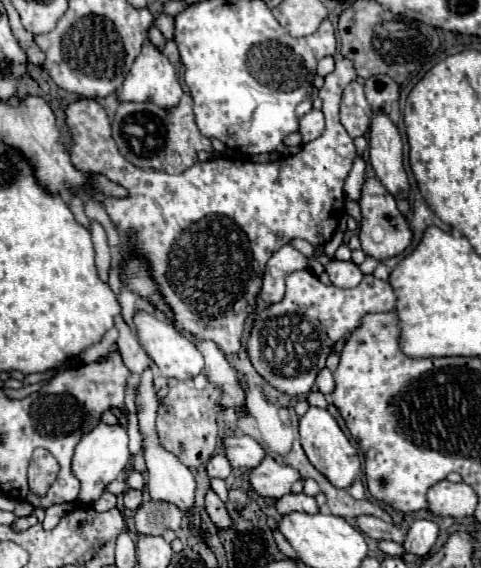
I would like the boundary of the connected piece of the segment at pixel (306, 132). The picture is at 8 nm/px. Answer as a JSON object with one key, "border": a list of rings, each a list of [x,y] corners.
{"border":[[[312,109],[308,115],[304,115],[300,119],[300,129],[298,131],[302,135],[302,143],[314,141],[324,131],[324,115],[322,115],[322,111]]]}

